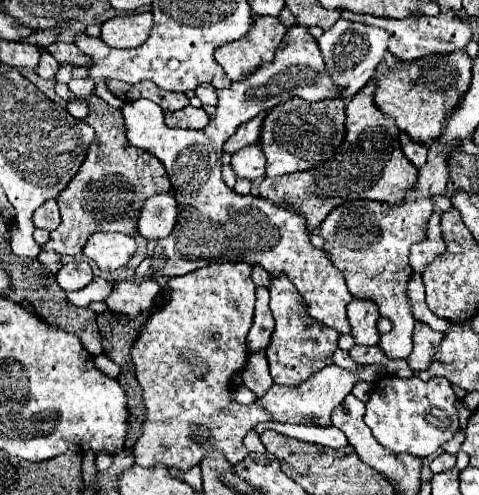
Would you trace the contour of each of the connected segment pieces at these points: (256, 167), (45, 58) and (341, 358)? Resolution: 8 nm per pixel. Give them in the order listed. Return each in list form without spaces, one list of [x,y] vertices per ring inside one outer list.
[[[254,144],[254,146],[246,146],[246,150],[240,150],[238,154],[232,154],[230,166],[236,178],[254,182],[258,178],[264,178],[264,162],[266,158],[262,158],[262,150]]]
[[[40,48],[40,62],[38,62],[36,74],[42,76],[42,78],[48,78],[48,80],[54,80],[54,74],[56,74],[58,66],[60,64],[52,58],[52,54],[46,48]]]
[[[336,350],[334,352],[334,364],[336,366],[342,366],[342,368],[358,368],[358,364],[344,350]]]

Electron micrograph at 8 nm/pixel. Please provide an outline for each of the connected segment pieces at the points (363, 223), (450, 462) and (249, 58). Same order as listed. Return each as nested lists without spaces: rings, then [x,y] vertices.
[[[442,146],[428,148],[428,162],[418,170],[416,184],[406,190],[400,204],[384,202],[348,202],[330,212],[320,226],[324,238],[322,250],[328,252],[332,264],[344,274],[346,286],[354,298],[370,300],[378,306],[378,312],[392,320],[392,330],[380,336],[378,346],[392,360],[406,360],[412,350],[414,318],[410,314],[410,302],[406,302],[406,282],[412,274],[408,264],[408,252],[414,242],[422,242],[426,218],[432,214],[432,198],[446,194],[446,158],[442,158]]]
[[[442,452],[442,454],[438,454],[432,462],[430,462],[430,470],[436,474],[436,472],[444,472],[444,470],[450,470],[452,466],[454,466],[454,462],[456,462],[456,454],[446,454],[446,452]]]
[[[254,16],[254,24],[248,34],[234,42],[218,46],[214,58],[218,60],[218,64],[222,64],[230,80],[238,80],[254,70],[254,66],[270,62],[284,34],[286,28],[278,18]]]

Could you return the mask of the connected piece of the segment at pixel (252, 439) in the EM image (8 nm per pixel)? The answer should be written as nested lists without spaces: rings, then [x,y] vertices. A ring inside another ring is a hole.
[[[248,432],[246,434],[246,438],[244,438],[244,446],[246,446],[246,450],[248,452],[258,452],[258,454],[262,454],[264,452],[264,446],[262,446],[262,442],[260,442],[260,436],[256,434],[256,432]]]

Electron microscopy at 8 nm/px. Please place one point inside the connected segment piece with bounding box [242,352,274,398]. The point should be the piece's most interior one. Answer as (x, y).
(257, 379)

